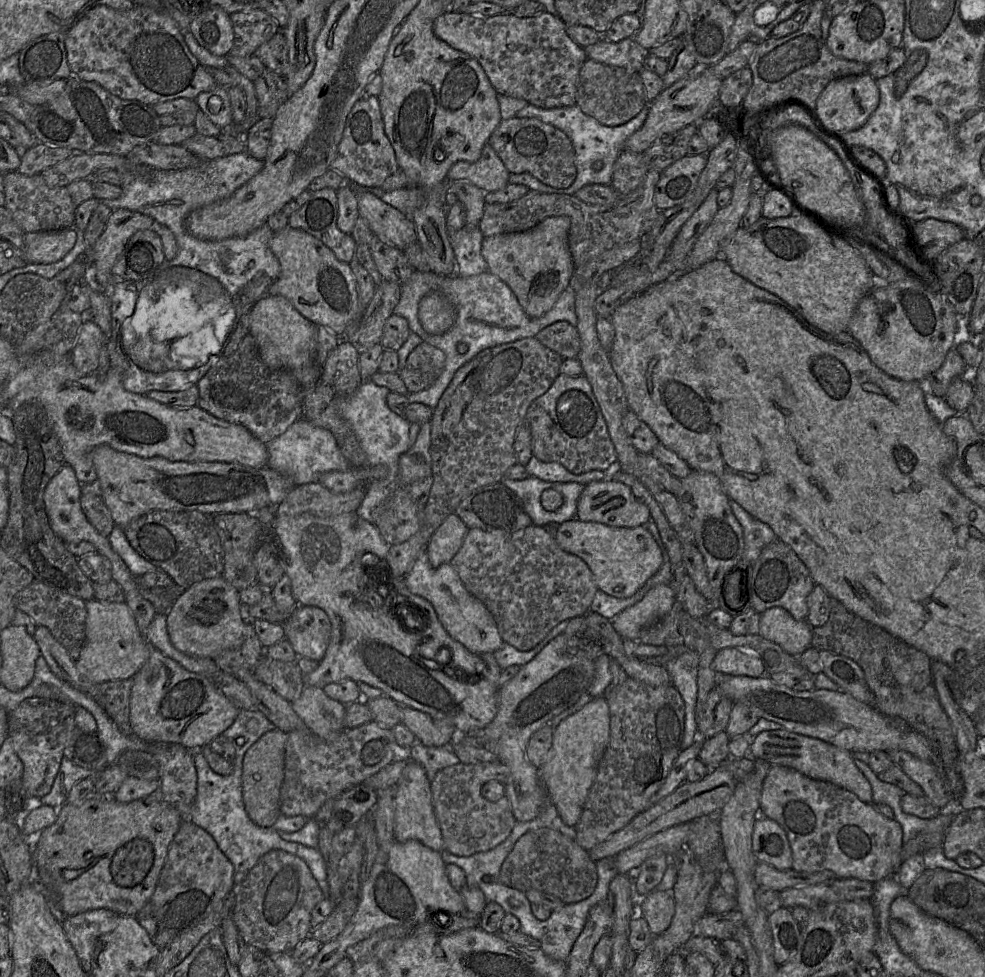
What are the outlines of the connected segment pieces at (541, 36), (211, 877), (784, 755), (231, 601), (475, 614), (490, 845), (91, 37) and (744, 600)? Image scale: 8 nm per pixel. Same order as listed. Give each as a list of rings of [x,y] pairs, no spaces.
[[[449,10],[435,19],[433,32],[453,49],[476,59],[498,94],[552,109],[576,105],[579,72],[588,59],[585,49],[568,36],[566,27],[558,15],[546,11],[520,18],[513,12],[479,17]]]
[[[184,819],[169,845],[157,886],[150,899],[151,915],[156,922],[156,934],[152,940],[159,951],[200,924],[235,890],[233,864],[208,832],[189,819]]]
[[[784,728],[768,730],[752,739],[748,755],[754,759],[765,760],[771,765],[792,768],[811,779],[832,783],[852,792],[862,802],[873,803],[871,785],[855,765],[853,754],[827,742],[799,735]]]
[[[222,576],[194,583],[172,602],[166,613],[171,643],[185,654],[207,658],[240,647],[246,625],[241,617],[240,605],[240,590]]]
[[[427,552],[422,553],[404,577],[408,589],[429,601],[434,607],[438,619],[456,641],[472,653],[494,653],[504,643],[487,607],[473,596],[464,586],[451,563],[434,568],[429,562]]]
[[[500,761],[459,763],[436,774],[431,781],[432,803],[446,851],[467,857],[493,849],[510,835],[516,819],[509,800],[504,796],[491,802],[481,794],[481,788],[486,782],[497,780],[506,784],[509,775],[509,768]]]
[[[95,6],[67,30],[65,49],[73,77],[95,82],[124,100],[135,100],[150,106],[178,98],[194,100],[200,93],[217,86],[213,76],[189,51],[182,30],[165,10],[145,6],[126,10]]]
[[[733,569],[724,579],[719,596],[719,608],[728,612],[733,617],[750,608],[747,578],[748,573],[741,575],[740,571]]]

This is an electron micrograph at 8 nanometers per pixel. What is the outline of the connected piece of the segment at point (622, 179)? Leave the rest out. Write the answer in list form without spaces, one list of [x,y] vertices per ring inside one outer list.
[[[623,149],[613,166],[610,186],[619,195],[628,195],[643,181],[647,173],[644,153]]]

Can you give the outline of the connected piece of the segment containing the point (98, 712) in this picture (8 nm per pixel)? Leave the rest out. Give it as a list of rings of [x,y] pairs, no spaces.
[[[62,684],[60,689],[75,696],[77,700],[83,702],[86,710],[94,717],[98,729],[96,733],[101,738],[105,751],[108,765],[115,764],[117,757],[127,749],[147,750],[148,743],[137,736],[126,736],[120,732],[116,724],[106,714],[104,709],[90,695],[83,693],[70,684]]]

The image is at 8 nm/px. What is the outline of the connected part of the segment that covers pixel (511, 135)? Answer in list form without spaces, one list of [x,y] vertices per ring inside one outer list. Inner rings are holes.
[[[537,118],[502,119],[489,137],[487,144],[494,149],[510,173],[529,173],[553,188],[568,188],[575,180],[575,151],[571,140],[563,131]]]

